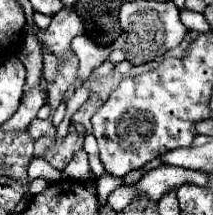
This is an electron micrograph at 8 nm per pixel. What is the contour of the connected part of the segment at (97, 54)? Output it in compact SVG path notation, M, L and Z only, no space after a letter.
M76 35L74 39L72 39L72 51L78 55L78 59L80 59L80 67L78 67L78 81L74 81L70 87L68 87L68 91L72 89L72 95L74 95L74 91L76 91L76 87L78 85L82 85L82 81L84 79L88 79L88 75L90 75L90 71L94 69L94 67L98 67L100 63L104 63L106 61L106 57L110 55L110 47L98 47L92 39L88 39L86 35Z

